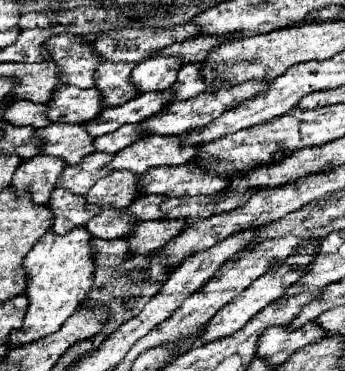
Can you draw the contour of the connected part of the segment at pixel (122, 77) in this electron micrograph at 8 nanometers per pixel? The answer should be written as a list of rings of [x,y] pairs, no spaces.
[[[101,63],[95,71],[95,89],[101,93],[103,105],[117,107],[133,99],[133,85],[129,85],[129,73],[133,71],[133,63]]]

